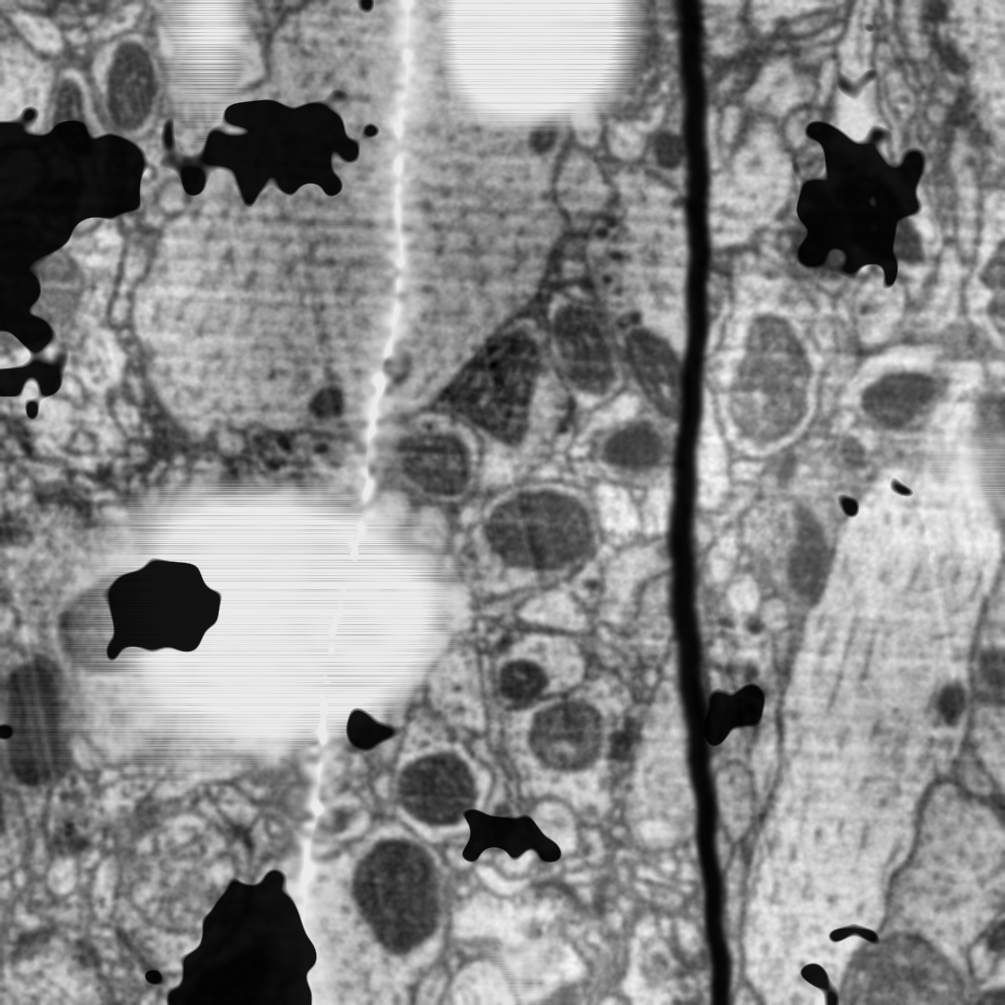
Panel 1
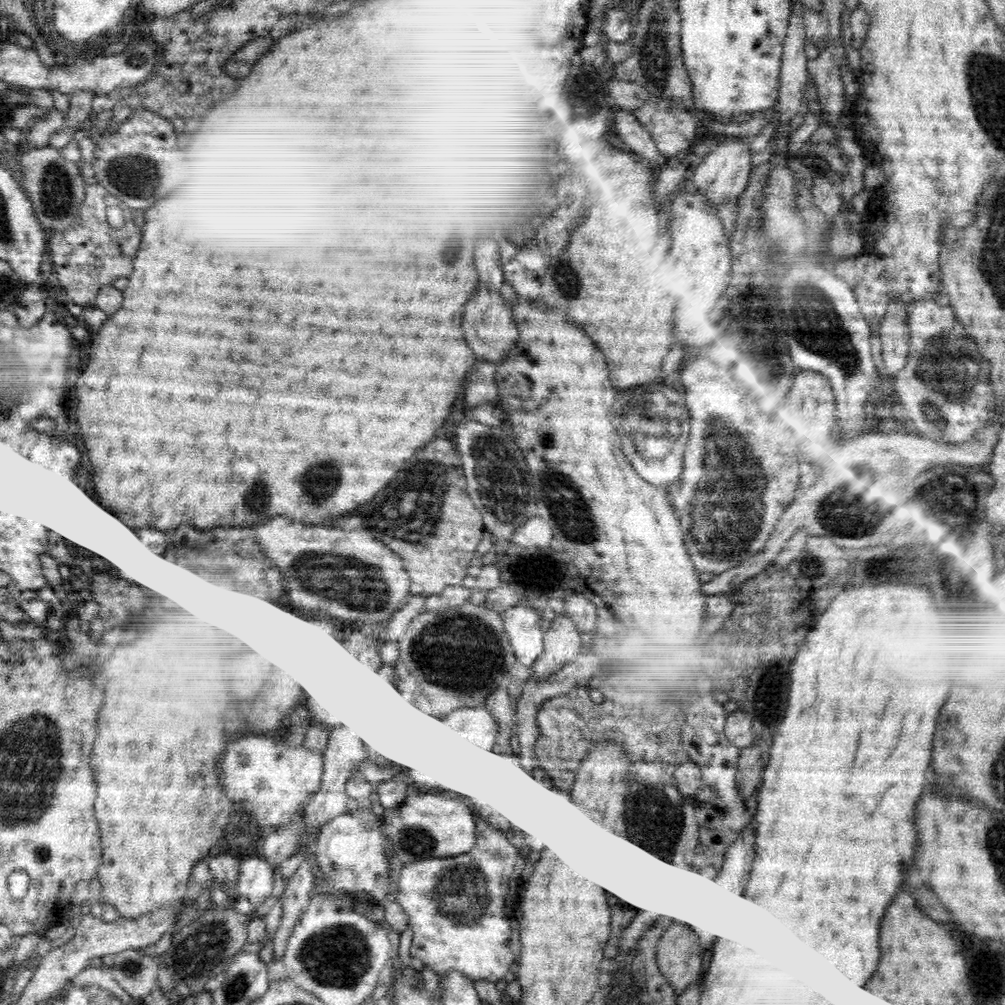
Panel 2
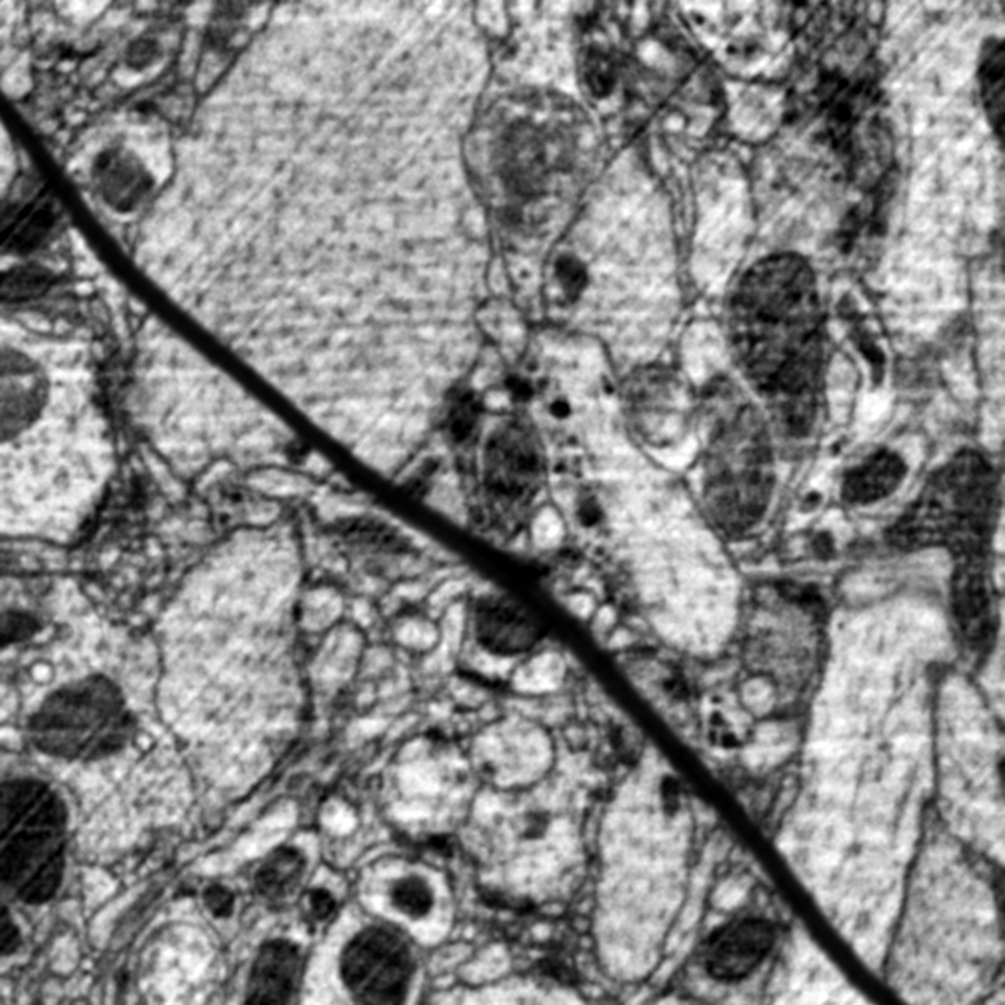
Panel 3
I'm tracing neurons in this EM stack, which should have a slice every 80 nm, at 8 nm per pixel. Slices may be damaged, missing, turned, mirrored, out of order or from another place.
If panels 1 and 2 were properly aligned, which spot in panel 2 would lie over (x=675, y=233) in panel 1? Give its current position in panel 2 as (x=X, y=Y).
(x=576, y=353)

